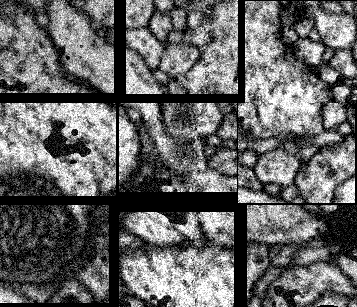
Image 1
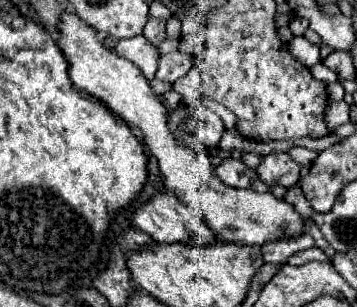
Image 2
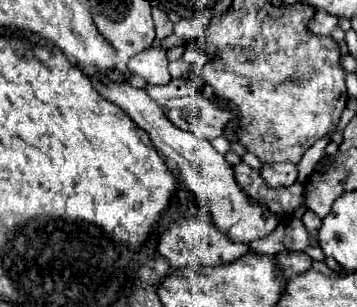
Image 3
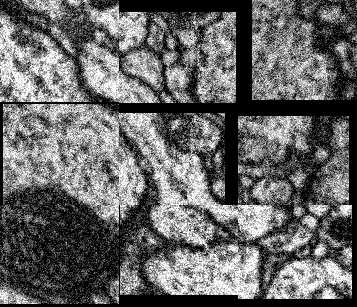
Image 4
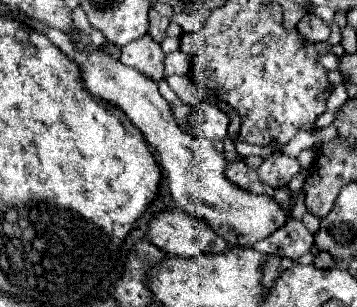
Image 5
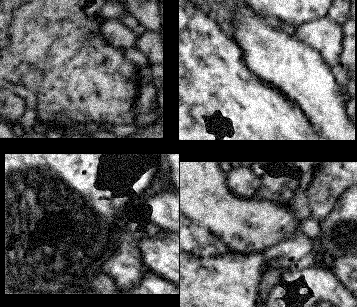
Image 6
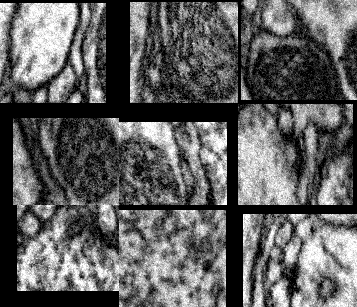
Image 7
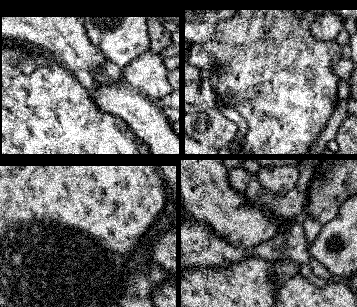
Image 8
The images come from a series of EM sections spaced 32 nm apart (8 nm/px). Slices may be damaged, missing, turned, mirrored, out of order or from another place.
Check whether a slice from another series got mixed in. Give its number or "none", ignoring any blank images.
7

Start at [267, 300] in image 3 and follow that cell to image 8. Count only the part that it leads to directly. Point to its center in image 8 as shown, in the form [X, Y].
[232, 302]

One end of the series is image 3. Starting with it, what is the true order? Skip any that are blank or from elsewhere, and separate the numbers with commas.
3, 8, 5, 4, 6, 2, 1

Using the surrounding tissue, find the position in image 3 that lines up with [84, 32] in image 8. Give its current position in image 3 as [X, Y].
[87, 19]

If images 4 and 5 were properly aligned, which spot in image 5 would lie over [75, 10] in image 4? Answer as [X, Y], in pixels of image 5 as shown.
[71, 11]

